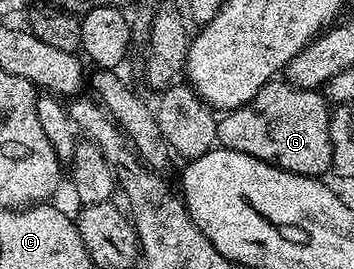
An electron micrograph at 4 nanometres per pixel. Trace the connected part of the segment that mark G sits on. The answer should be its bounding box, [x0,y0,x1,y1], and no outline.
[217,79,333,178]

